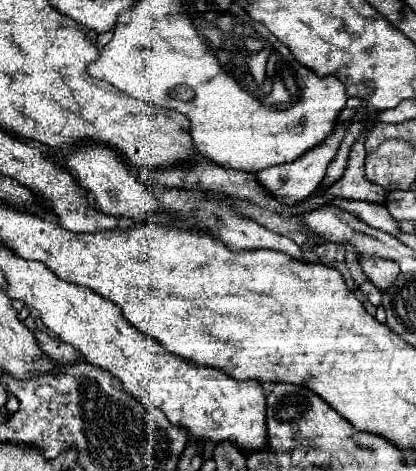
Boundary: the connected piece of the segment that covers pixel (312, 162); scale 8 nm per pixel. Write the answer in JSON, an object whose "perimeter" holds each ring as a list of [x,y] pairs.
{"perimeter":[[[337,126],[335,132],[327,138],[327,142],[319,144],[317,148],[309,150],[307,154],[303,154],[301,158],[297,158],[295,162],[291,164],[281,164],[281,166],[271,166],[271,168],[265,168],[261,172],[257,172],[257,182],[269,192],[269,196],[275,196],[279,202],[283,204],[297,204],[299,200],[305,200],[309,198],[321,184],[323,176],[325,176],[325,170],[329,166],[329,162],[333,160],[333,156],[337,154],[337,148],[343,140],[343,134],[345,134],[347,126]]]}

